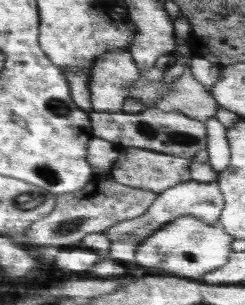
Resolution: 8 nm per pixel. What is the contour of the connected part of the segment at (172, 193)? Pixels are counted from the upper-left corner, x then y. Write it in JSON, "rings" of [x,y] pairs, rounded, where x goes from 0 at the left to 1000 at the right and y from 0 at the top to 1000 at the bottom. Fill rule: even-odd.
{"rings":[[[788,587],[714,607],[641,636],[641,649],[588,702],[543,718],[502,721],[461,734],[429,757],[429,777],[445,784],[445,843],[478,849],[478,856],[543,856],[551,849],[551,823],[576,803],[576,790],[592,790],[600,777],[624,770],[641,751],[706,731],[722,711],[747,705],[780,705],[796,718],[820,718],[837,738],[878,738],[898,725],[902,692],[914,672],[914,646],[890,613],[882,593],[861,600],[820,600],[820,593],[788,593]]]}

